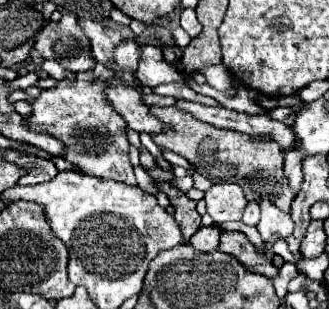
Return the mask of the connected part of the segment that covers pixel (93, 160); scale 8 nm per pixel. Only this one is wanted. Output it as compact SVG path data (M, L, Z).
M122 40L114 48L114 64L120 68L128 68L132 72L132 84L128 84L118 72L94 60L94 68L86 72L76 72L74 78L56 80L54 88L42 90L40 96L32 102L30 116L24 118L24 124L40 134L50 134L52 138L64 142L64 160L74 164L82 174L120 180L136 186L134 168L130 164L130 142L126 136L128 124L126 120L112 108L106 98L106 90L126 86L140 88L136 78L138 62L140 62L142 46L136 40Z

